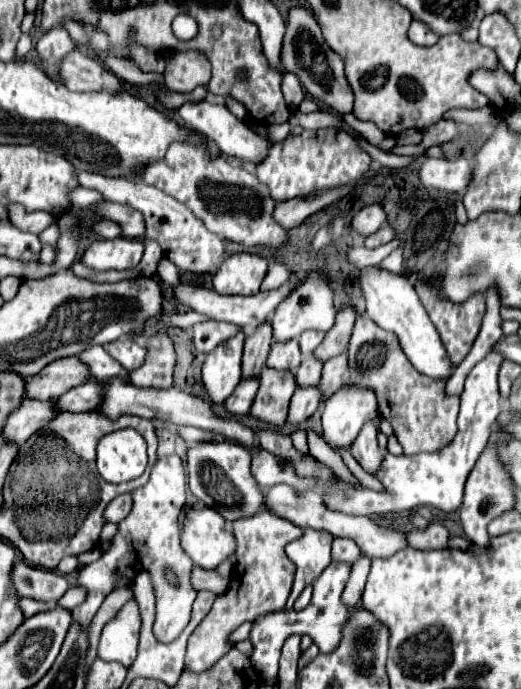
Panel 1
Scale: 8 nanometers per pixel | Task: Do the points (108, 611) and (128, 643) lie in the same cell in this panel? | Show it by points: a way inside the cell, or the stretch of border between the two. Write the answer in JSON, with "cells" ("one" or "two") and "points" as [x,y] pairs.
{"cells":"two","points":[[98,658],[97,650],[102,629],[116,617],[126,603],[135,600]]}

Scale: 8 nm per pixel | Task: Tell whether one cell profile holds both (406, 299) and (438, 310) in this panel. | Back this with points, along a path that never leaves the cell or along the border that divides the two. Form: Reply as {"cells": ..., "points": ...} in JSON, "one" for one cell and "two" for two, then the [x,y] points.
{"cells":"two","points":[[415,283],[418,297],[431,317],[432,323],[446,348],[448,357],[452,360],[455,368]]}

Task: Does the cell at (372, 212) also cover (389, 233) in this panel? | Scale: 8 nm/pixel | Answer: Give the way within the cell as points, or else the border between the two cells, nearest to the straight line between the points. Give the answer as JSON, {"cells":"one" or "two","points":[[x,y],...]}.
{"cells":"two","points":[[362,239],[376,233],[376,231],[378,231],[378,229],[380,229],[380,227],[385,222]]}

